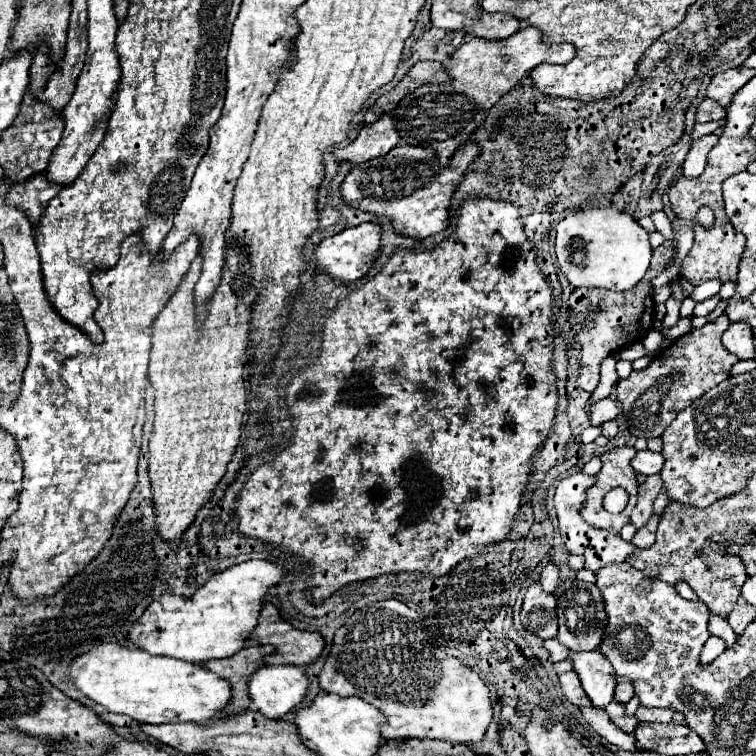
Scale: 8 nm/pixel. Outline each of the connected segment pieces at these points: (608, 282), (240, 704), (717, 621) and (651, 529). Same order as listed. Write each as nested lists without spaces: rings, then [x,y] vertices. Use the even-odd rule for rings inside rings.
[[[602,208],[570,210],[562,220],[556,222],[556,256],[558,266],[566,274],[568,282],[578,288],[608,288],[608,290],[630,290],[646,274],[652,258],[648,244],[648,232],[636,224],[636,220],[624,212],[616,212],[614,220],[608,220],[610,228],[604,228]]]
[[[248,646],[242,648],[238,654],[230,658],[220,658],[220,660],[210,660],[206,662],[206,668],[220,676],[222,680],[230,682],[232,688],[232,698],[224,706],[224,714],[232,716],[238,714],[240,710],[246,710],[250,704],[248,698],[248,674],[256,670],[256,666],[262,666],[262,656],[270,654],[272,646]]]
[[[710,614],[708,632],[710,632],[712,636],[718,636],[718,638],[722,638],[722,640],[726,642],[726,648],[732,648],[732,646],[734,646],[734,642],[736,642],[736,636],[734,636],[734,632],[732,632],[730,624],[726,622],[726,618],[720,618],[720,616],[714,616],[714,614]]]
[[[652,516],[652,520],[650,520],[644,528],[640,528],[640,530],[634,534],[632,544],[634,544],[636,548],[648,548],[648,546],[652,546],[652,542],[654,542],[654,532],[656,532],[656,526],[658,526],[658,520],[660,520],[660,516]]]

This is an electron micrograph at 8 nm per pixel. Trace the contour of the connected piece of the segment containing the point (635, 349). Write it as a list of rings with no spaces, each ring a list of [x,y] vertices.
[[[637,342],[636,344],[632,344],[622,349],[619,353],[619,356],[622,360],[633,362],[634,360],[644,356],[650,356],[650,358],[654,358],[656,354],[658,354],[658,352],[654,352],[654,354],[648,354],[641,342]]]

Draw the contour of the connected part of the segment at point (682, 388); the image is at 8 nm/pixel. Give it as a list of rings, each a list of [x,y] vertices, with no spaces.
[[[722,314],[718,320],[708,322],[702,328],[694,328],[674,340],[650,362],[646,370],[632,372],[626,380],[618,380],[616,396],[622,404],[622,414],[626,418],[630,434],[636,438],[660,436],[678,412],[682,412],[696,398],[704,396],[706,390],[714,388],[730,376],[730,368],[738,362],[738,358],[734,354],[728,354],[720,342],[728,326],[730,320],[726,314]]]

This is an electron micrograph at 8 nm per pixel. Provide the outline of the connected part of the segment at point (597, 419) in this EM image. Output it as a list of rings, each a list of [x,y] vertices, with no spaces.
[[[604,398],[604,400],[598,400],[592,404],[588,416],[590,416],[590,426],[602,426],[608,420],[616,420],[618,408],[616,408],[614,400]]]

